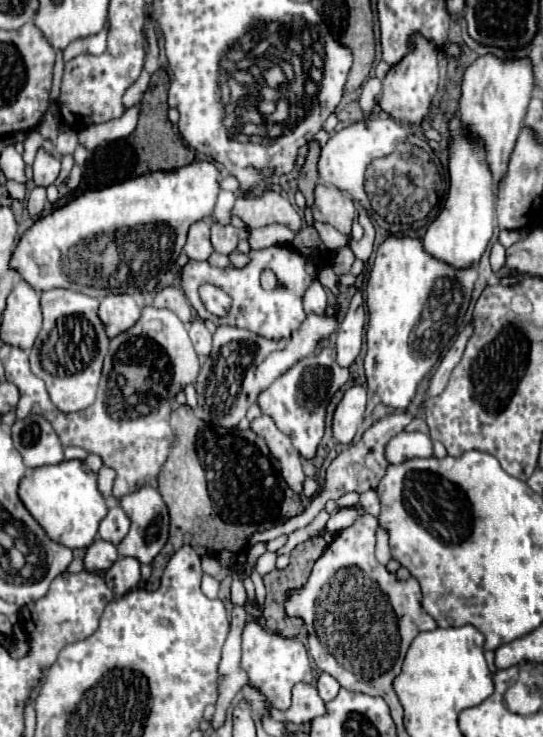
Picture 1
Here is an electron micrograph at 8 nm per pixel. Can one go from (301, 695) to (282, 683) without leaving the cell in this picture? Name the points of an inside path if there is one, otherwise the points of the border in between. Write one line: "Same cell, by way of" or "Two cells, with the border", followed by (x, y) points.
Two cells, with the border (268, 704), (273, 705), (279, 711), (286, 711), (289, 705), (291, 705), (293, 687), (299, 683), (315, 682)

